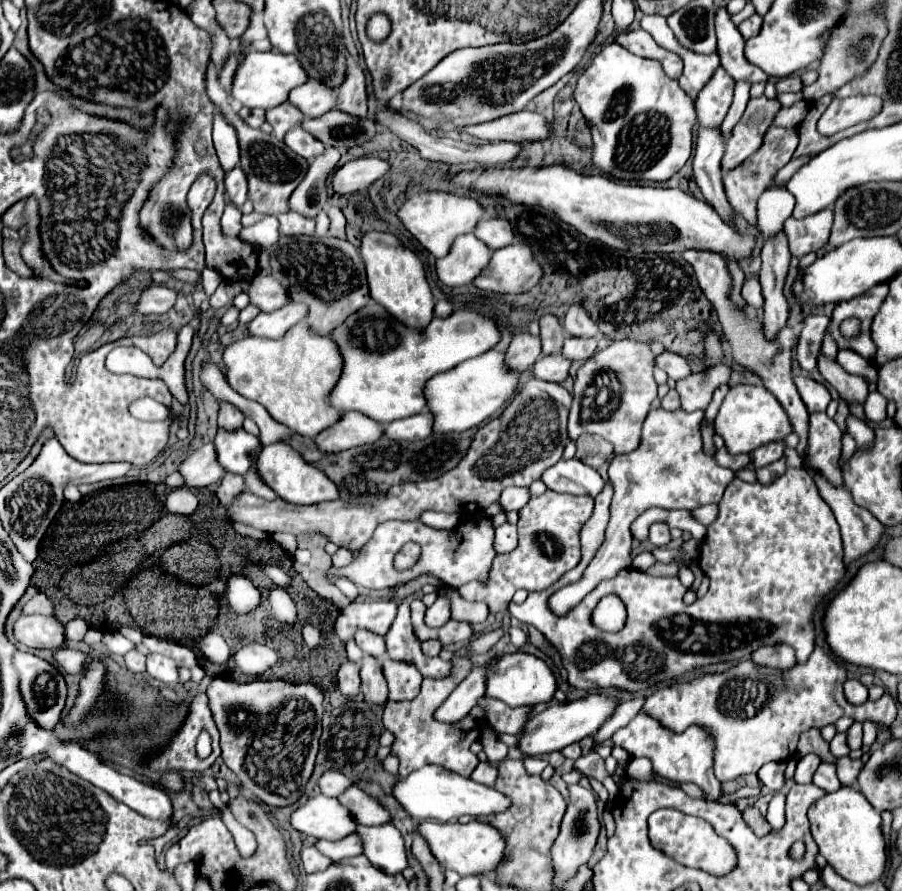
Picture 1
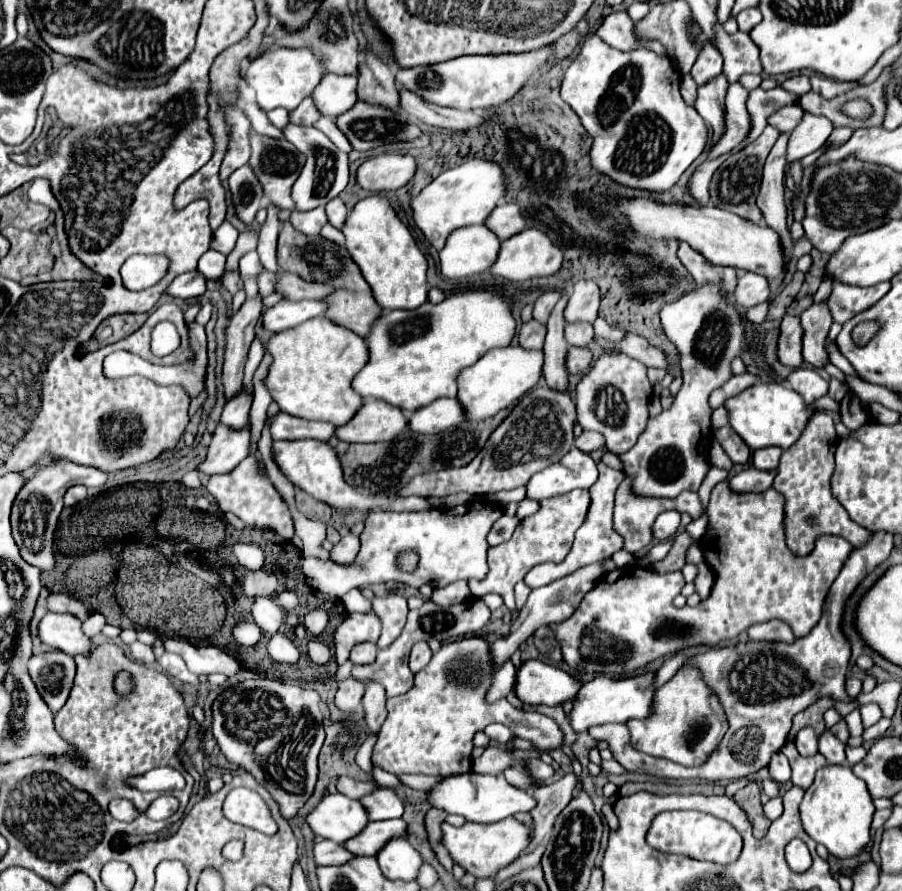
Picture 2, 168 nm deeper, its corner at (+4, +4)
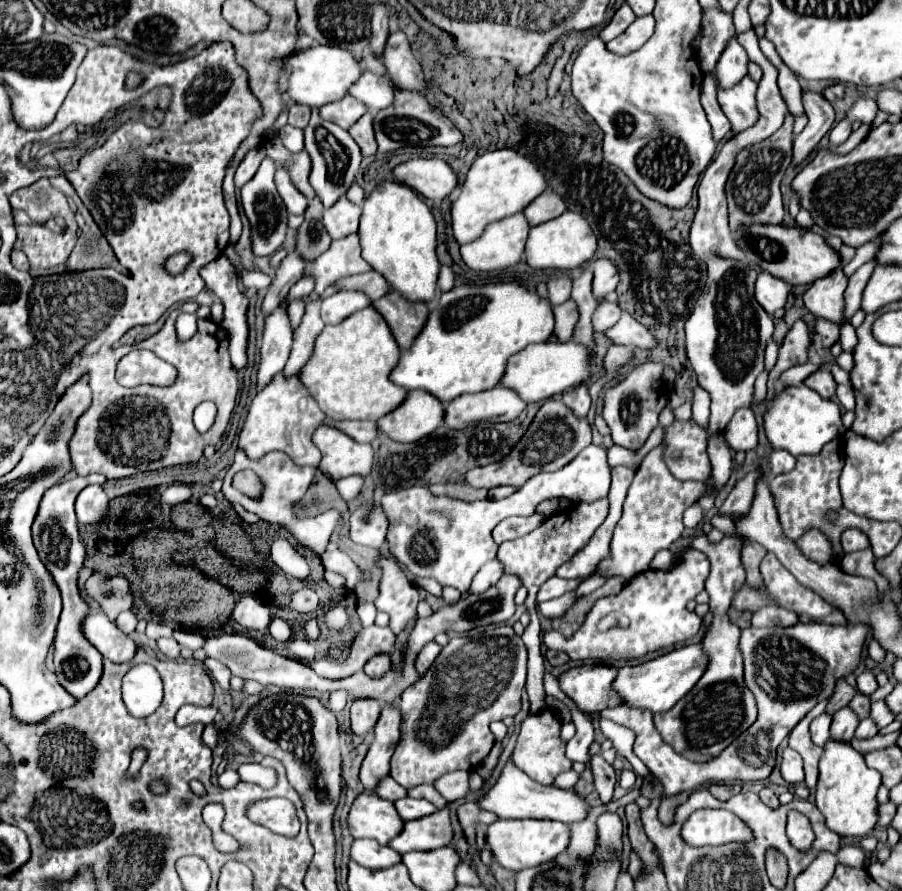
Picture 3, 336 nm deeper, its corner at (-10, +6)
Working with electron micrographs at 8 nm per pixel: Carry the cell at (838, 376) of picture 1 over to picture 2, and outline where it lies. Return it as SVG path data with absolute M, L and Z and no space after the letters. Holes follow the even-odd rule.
M827 302L813 304L801 314L801 326L803 326L803 358L813 364L815 368L823 368L827 362L825 352L825 338L829 334L829 328L833 324L833 318L829 314Z

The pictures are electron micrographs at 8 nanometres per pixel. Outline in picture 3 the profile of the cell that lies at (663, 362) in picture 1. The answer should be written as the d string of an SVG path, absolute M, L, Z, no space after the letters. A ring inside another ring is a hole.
M623 312L621 320L613 328L609 328L605 336L615 344L623 344L629 348L655 348L659 344L655 336L627 312Z

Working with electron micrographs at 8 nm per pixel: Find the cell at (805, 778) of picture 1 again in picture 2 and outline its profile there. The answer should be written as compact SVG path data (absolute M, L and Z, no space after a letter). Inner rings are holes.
M805 726L799 730L799 734L795 736L795 746L799 750L799 754L803 756L811 756L817 754L817 734L811 726Z

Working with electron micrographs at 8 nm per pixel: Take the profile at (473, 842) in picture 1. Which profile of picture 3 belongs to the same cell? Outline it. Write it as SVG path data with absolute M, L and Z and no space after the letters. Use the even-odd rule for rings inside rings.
M495 820L489 824L485 840L493 860L499 866L519 872L523 868L533 868L535 864L553 860L557 854L565 852L569 844L569 828L567 824L555 820Z

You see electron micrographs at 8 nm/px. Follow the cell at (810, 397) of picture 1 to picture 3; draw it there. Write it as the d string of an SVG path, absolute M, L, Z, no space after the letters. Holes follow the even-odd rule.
M819 368L817 372L813 372L811 376L805 378L803 384L809 386L811 390L819 392L821 398L827 398L827 400L835 396L835 388L837 388L837 382L835 382L833 374L827 368Z

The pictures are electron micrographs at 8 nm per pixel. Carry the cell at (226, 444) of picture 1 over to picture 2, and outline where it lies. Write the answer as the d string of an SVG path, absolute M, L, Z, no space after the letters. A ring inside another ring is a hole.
M243 386L237 392L237 398L231 398L221 414L221 424L227 424L231 428L243 428L249 418L249 408L253 402L253 394L249 394Z

